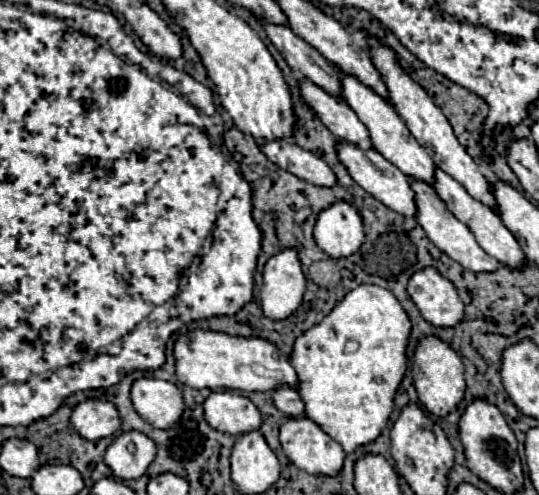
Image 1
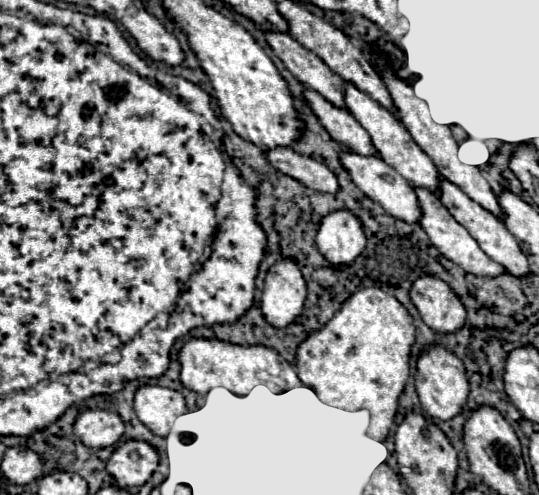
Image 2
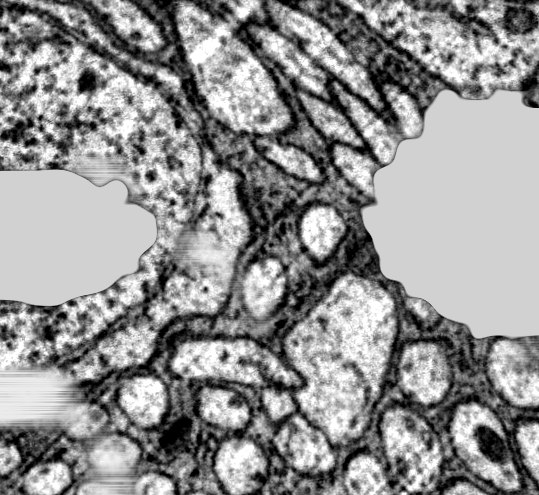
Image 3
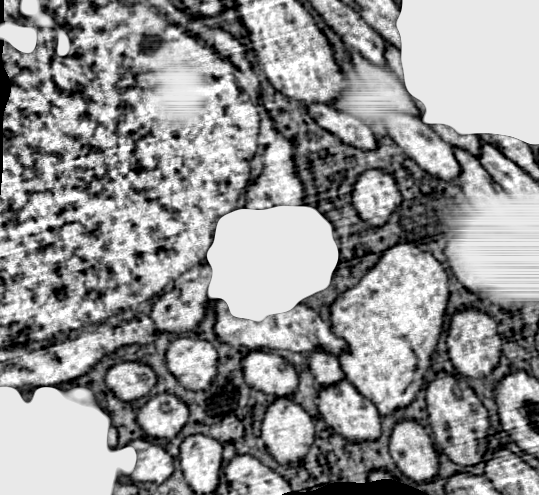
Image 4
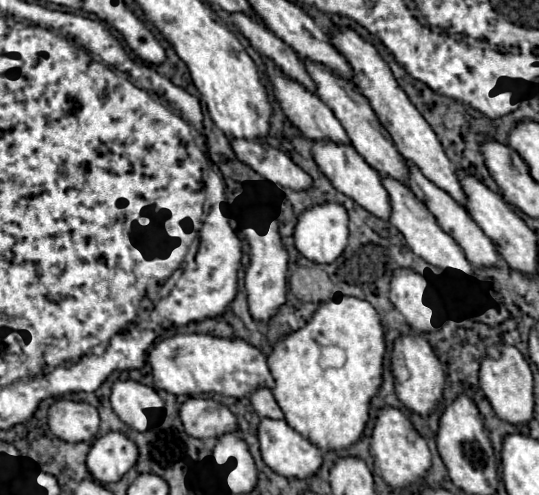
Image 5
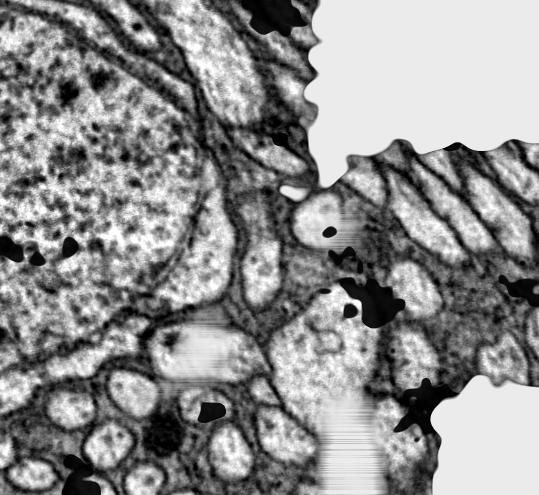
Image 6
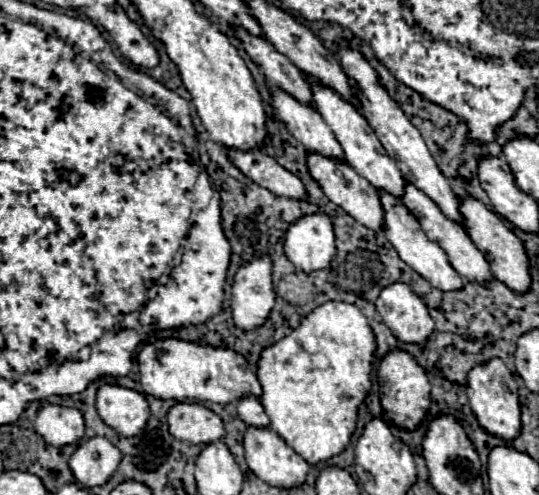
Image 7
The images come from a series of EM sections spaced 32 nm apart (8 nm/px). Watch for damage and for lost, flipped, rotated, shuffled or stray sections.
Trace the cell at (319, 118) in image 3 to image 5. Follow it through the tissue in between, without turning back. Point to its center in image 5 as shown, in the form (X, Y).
(315, 120)

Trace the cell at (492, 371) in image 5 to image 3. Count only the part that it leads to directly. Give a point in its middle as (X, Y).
(512, 371)

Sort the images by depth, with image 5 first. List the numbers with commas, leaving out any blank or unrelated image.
5, 6, 7, 1, 2, 4, 3

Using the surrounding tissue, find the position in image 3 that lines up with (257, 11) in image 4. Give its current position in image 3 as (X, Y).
(195, 45)

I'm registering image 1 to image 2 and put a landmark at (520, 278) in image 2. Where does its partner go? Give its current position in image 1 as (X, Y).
(520, 277)

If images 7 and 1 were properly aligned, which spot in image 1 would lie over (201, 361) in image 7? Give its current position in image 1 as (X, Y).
(233, 349)

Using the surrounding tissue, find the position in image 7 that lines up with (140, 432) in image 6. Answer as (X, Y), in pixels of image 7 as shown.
(127, 447)

